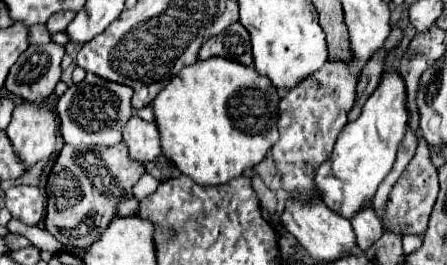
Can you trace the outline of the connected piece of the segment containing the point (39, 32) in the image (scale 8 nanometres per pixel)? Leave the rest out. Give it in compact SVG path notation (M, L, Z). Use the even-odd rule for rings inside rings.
M35 24L35 26L31 26L29 42L31 44L49 44L51 42L51 32L47 30L45 24Z

